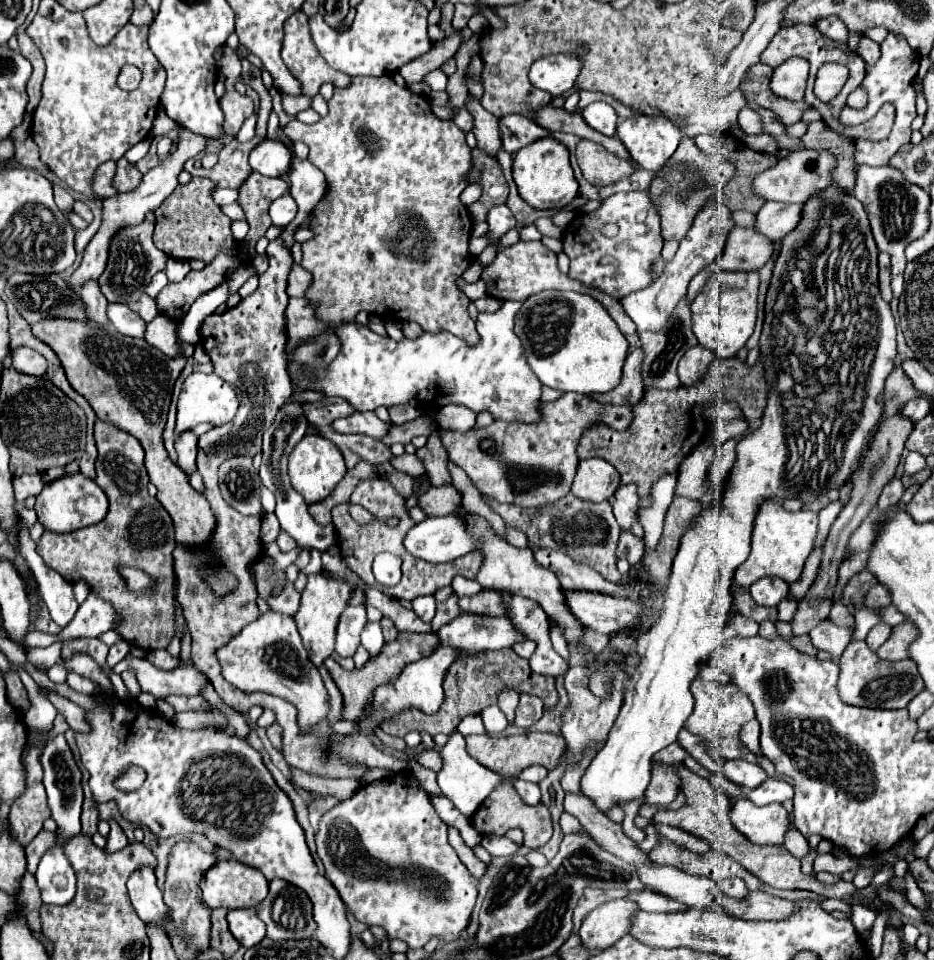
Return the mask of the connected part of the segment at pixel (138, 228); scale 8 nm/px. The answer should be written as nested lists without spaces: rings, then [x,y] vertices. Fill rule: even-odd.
[[[148,214],[142,224],[124,226],[112,236],[108,266],[98,280],[100,292],[106,296],[108,302],[124,302],[124,304],[136,302],[144,294],[144,288],[152,280],[152,276],[166,268],[168,256],[154,246],[152,232],[154,232],[154,214]]]

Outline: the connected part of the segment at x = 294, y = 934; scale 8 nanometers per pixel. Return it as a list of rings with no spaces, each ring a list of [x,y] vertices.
[[[272,880],[268,898],[256,906],[258,918],[268,928],[268,938],[282,942],[282,940],[304,940],[312,938],[316,932],[316,922],[312,918],[312,902],[308,894],[286,880]]]

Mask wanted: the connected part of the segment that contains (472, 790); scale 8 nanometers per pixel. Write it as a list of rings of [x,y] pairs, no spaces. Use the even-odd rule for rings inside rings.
[[[422,732],[422,742],[424,742],[428,748],[432,748],[432,750],[436,750],[436,752],[442,754],[442,758],[444,758],[444,768],[438,772],[438,786],[440,786],[440,790],[444,792],[444,796],[446,796],[448,800],[452,800],[452,804],[454,804],[464,816],[472,816],[472,814],[476,812],[476,808],[490,796],[490,792],[496,790],[496,786],[504,782],[504,778],[502,778],[498,772],[492,772],[490,768],[478,764],[478,762],[466,752],[466,748],[464,748],[464,738],[462,738],[458,732],[454,732],[454,734],[448,738],[448,744],[446,744],[444,748],[436,746],[434,740],[430,738],[430,734],[424,734],[424,732]]]

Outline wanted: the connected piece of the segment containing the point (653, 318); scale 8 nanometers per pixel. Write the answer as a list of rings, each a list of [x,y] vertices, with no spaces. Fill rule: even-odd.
[[[712,196],[712,200],[700,208],[700,212],[694,218],[692,228],[688,230],[688,234],[684,236],[684,240],[680,242],[680,248],[674,256],[674,260],[670,260],[666,264],[664,276],[660,276],[660,280],[656,280],[650,288],[642,288],[636,292],[630,292],[628,296],[624,296],[620,302],[626,310],[626,314],[632,318],[632,322],[638,326],[638,330],[660,330],[664,326],[664,320],[668,320],[668,316],[672,314],[672,308],[676,308],[678,300],[686,294],[686,288],[690,284],[690,280],[710,262],[716,260],[718,254],[722,254],[728,232],[732,230],[734,220],[732,220],[732,212],[728,208],[724,208],[724,204],[718,202],[716,196]]]

